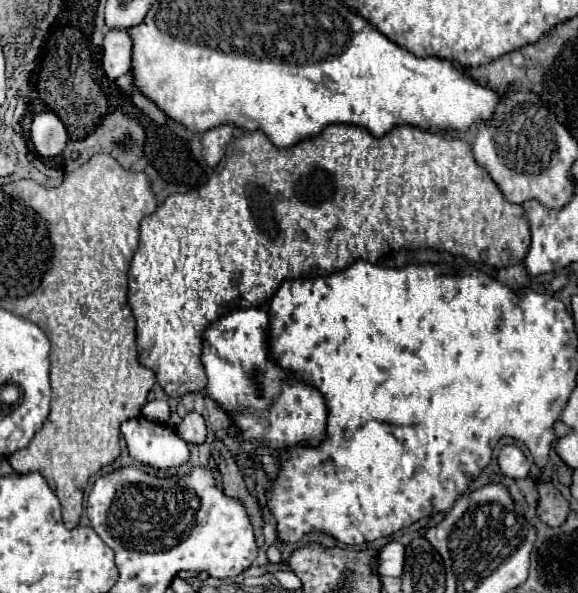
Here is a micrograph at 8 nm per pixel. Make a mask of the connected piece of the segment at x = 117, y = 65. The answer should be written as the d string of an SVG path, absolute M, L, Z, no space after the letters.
M109 30L103 38L103 70L109 80L117 80L119 76L131 70L131 48L133 42L127 30Z

